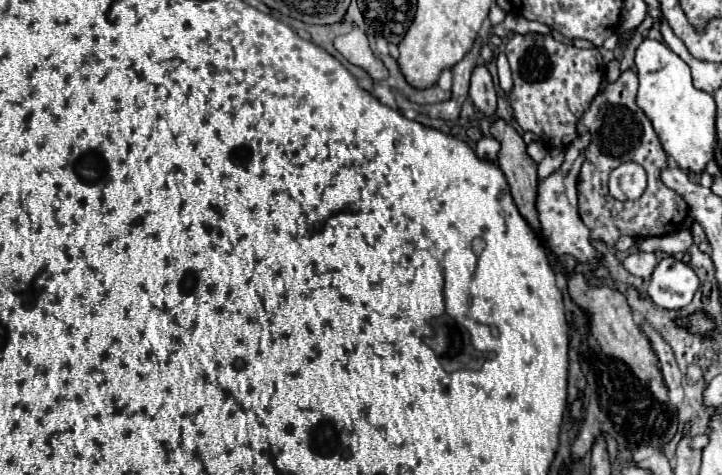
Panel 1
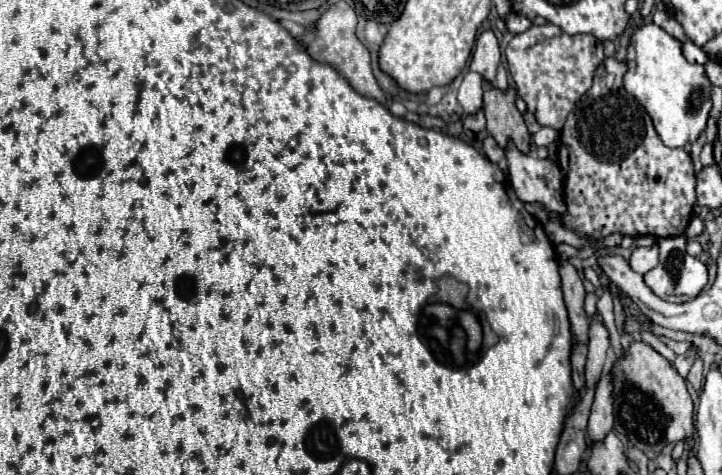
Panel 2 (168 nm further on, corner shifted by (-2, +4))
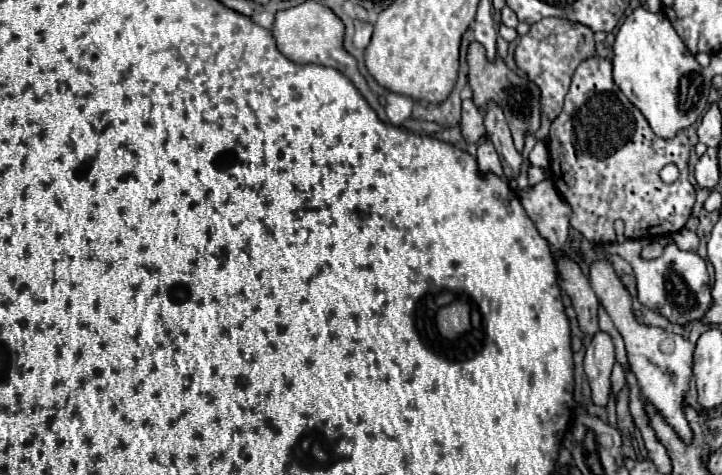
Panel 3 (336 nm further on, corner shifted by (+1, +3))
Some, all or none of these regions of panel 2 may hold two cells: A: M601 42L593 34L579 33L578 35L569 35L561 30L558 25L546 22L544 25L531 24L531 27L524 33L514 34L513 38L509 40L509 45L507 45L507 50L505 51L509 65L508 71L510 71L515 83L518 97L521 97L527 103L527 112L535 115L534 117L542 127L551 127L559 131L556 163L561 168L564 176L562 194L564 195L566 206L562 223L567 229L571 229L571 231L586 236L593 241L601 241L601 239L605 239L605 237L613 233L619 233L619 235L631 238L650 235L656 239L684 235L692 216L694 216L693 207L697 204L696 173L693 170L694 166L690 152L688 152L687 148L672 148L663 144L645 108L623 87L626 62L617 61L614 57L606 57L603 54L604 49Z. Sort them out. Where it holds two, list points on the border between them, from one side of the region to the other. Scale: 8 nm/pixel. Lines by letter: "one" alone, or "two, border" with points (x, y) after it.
A: two, border (605, 56), (596, 67), (590, 86), (565, 116), (559, 130)

